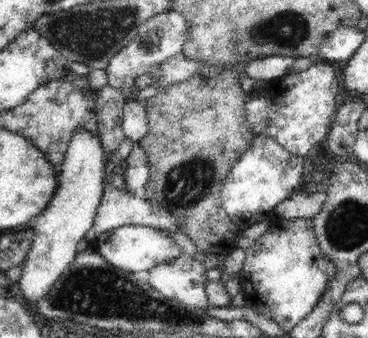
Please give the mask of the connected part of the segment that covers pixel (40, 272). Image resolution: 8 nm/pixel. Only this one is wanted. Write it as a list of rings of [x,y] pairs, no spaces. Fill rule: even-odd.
[[[77,129],[71,135],[64,159],[59,167],[58,186],[47,209],[35,220],[31,228],[34,238],[28,256],[22,264],[19,287],[29,302],[47,298],[59,276],[78,256],[77,245],[93,227],[103,196],[104,148],[100,133]]]

